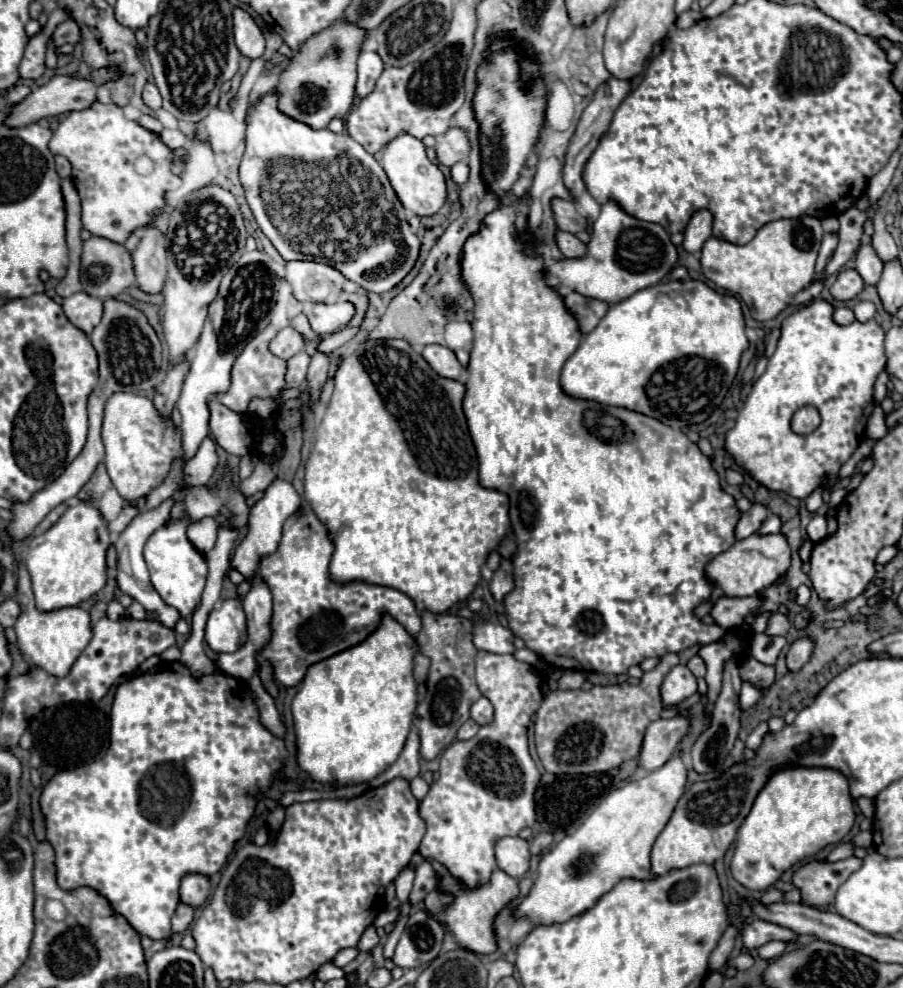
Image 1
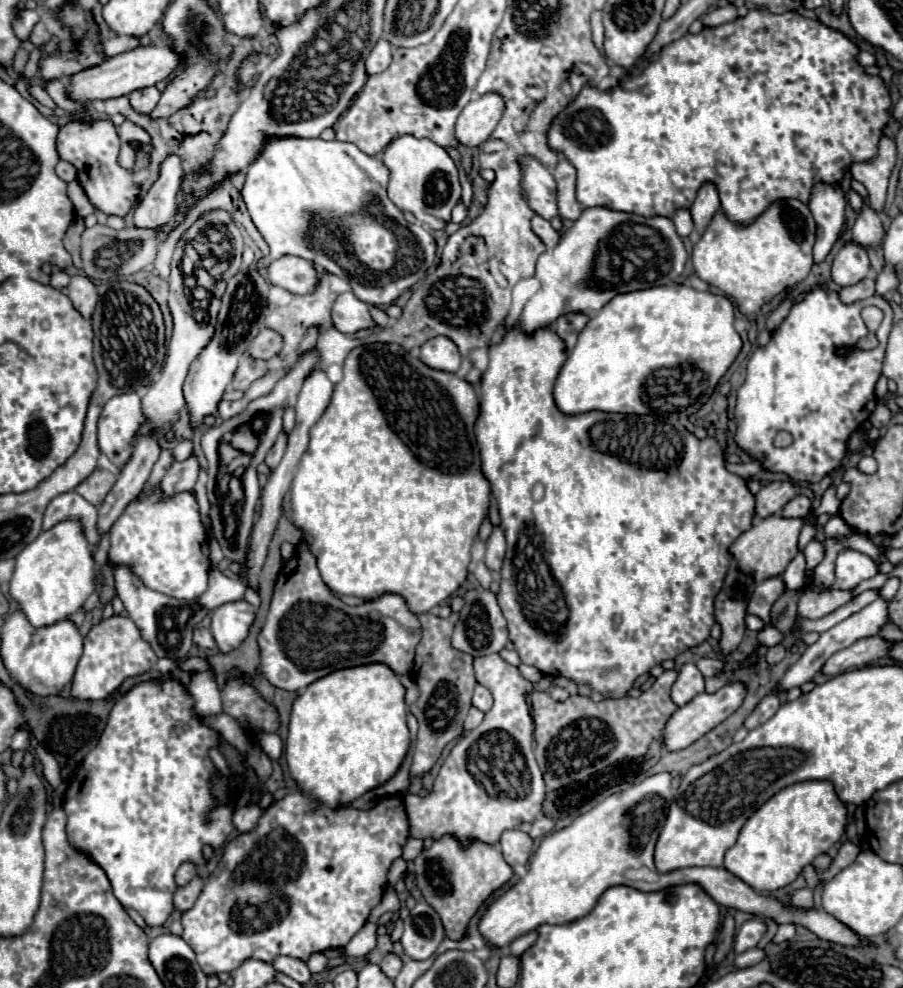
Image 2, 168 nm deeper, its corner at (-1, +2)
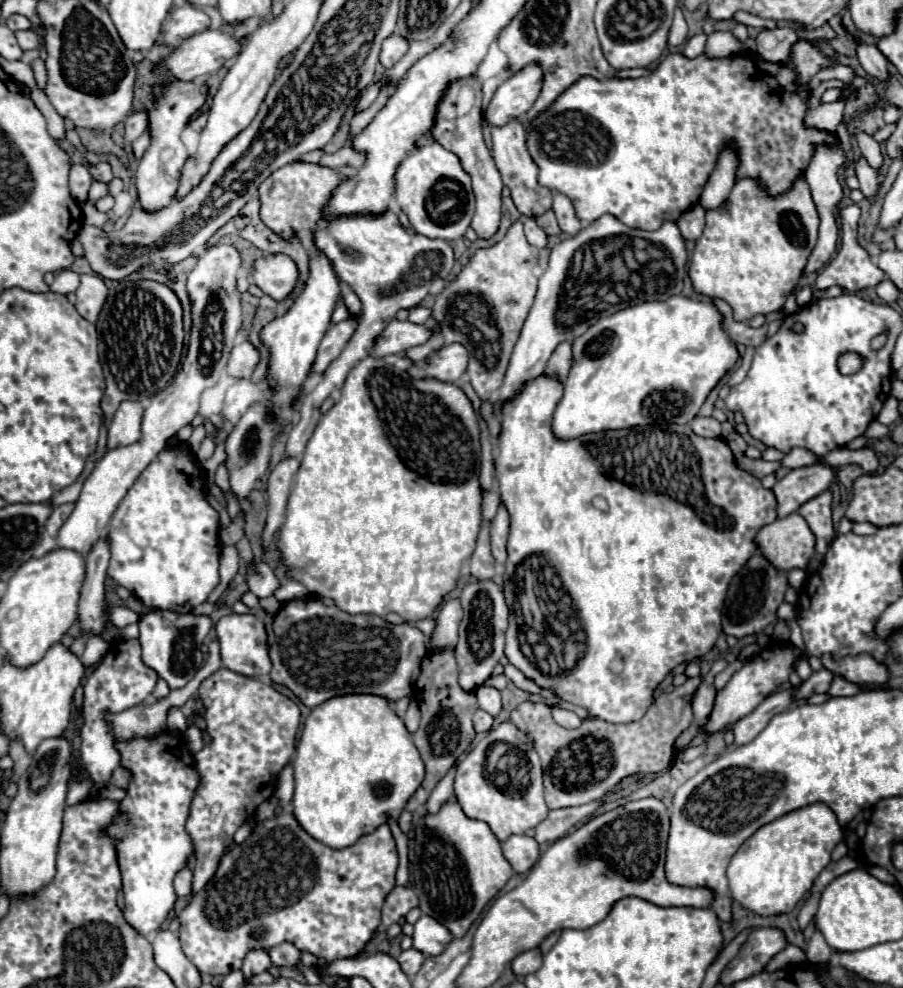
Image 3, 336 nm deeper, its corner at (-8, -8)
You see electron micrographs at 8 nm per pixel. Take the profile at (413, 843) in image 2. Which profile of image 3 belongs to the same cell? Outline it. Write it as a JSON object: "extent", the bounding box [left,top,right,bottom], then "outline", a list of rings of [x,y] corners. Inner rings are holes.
{"extent":[427,766,455,814],"outline":[[[455,766],[445,774],[445,778],[431,792],[429,802],[427,802],[427,812],[431,812],[431,814],[437,812],[437,808],[441,808],[441,804],[453,796],[453,780],[455,780]]]}

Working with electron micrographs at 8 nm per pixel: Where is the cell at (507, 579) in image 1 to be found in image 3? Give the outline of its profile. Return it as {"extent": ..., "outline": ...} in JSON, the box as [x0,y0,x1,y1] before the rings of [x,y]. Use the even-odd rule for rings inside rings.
{"extent":[491,504,509,562],"outline":[[[501,504],[497,510],[497,516],[491,522],[491,552],[497,562],[507,560],[507,536],[509,536],[509,514],[505,506]]]}

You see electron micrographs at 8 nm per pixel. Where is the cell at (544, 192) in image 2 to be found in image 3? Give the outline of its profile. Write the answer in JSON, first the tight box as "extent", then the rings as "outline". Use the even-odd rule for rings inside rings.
{"extent":[491,118,553,218],"outline":[[[513,118],[505,126],[493,126],[491,138],[495,138],[495,150],[493,150],[495,164],[501,172],[503,184],[511,190],[517,210],[529,218],[545,214],[551,208],[553,192],[549,192],[549,188],[541,188],[537,184],[537,166],[533,164],[533,160],[529,160],[529,152],[525,148],[525,128],[523,128],[521,120]]]}

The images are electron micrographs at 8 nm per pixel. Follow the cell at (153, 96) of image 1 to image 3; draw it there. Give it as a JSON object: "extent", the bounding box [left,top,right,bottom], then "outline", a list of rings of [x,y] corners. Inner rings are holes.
{"extent":[123,112,145,144],"outline":[[[133,112],[125,120],[125,132],[123,138],[127,144],[135,142],[145,132],[145,112]]]}

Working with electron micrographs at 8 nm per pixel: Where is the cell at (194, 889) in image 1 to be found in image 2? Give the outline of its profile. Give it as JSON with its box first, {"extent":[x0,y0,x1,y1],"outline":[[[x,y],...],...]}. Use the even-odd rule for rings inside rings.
{"extent":[176,862,198,886],"outline":[[[184,862],[178,870],[176,870],[176,884],[178,886],[186,886],[194,876],[198,874],[198,870],[196,870],[196,866],[194,864],[190,864],[190,862]]]}

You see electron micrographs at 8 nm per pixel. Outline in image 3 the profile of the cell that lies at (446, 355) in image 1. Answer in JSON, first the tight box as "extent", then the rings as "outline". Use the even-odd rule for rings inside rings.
{"extent":[408,344,467,382],"outline":[[[463,344],[443,346],[429,364],[421,364],[408,370],[411,378],[431,376],[441,382],[457,382],[467,370],[467,348]]]}

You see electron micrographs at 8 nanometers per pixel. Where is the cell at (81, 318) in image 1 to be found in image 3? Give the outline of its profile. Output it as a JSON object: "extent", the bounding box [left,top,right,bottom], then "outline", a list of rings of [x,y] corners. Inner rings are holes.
{"extent":[77,274,107,322],"outline":[[[81,274],[81,286],[77,288],[77,312],[89,320],[95,322],[103,304],[107,298],[107,286],[97,274]]]}

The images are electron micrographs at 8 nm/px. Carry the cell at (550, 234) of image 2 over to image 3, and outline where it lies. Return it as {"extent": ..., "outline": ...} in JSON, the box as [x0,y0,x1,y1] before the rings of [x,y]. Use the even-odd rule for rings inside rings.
{"extent":[523,218,547,248],"outline":[[[523,218],[523,228],[525,228],[525,236],[527,236],[527,242],[535,248],[545,248],[547,244],[547,234],[535,224],[533,218]]]}

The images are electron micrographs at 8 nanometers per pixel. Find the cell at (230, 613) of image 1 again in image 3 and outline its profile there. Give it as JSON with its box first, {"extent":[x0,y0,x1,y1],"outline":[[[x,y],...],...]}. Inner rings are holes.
{"extent":[217,614,271,678],"outline":[[[229,614],[217,622],[217,636],[221,644],[223,666],[251,678],[267,678],[271,672],[271,660],[267,650],[267,632],[261,620],[253,614]]]}

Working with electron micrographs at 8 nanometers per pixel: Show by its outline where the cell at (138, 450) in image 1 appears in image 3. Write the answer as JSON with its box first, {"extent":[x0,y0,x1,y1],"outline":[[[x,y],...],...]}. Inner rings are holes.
{"extent":[107,400,143,450],"outline":[[[125,400],[119,406],[119,410],[113,414],[109,422],[109,434],[107,434],[109,450],[137,442],[137,436],[141,436],[141,412],[143,406],[139,402]]]}

